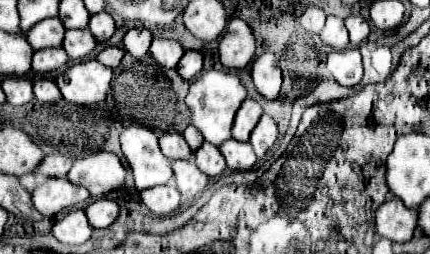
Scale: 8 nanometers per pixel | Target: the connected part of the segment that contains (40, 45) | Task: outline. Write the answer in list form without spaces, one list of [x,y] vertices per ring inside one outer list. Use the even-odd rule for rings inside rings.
[[[59,17],[55,19],[43,19],[31,31],[27,33],[27,39],[35,51],[45,49],[45,47],[61,47],[65,35],[65,27]]]

